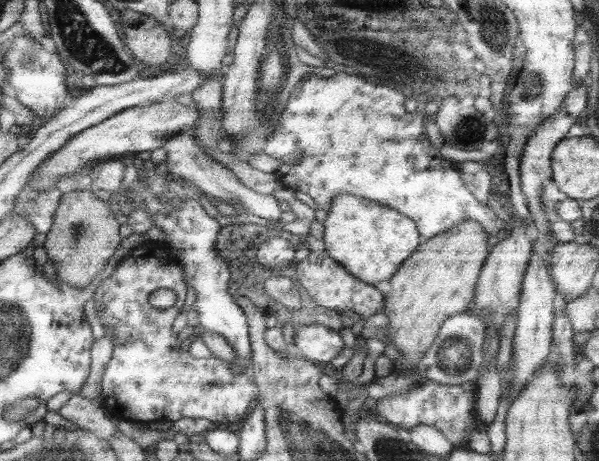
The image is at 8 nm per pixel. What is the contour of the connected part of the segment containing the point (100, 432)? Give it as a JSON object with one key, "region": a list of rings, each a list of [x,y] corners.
{"region":[[[78,392],[69,397],[58,413],[75,428],[90,432],[101,440],[107,440],[116,432],[115,425],[105,416],[101,406]]]}

